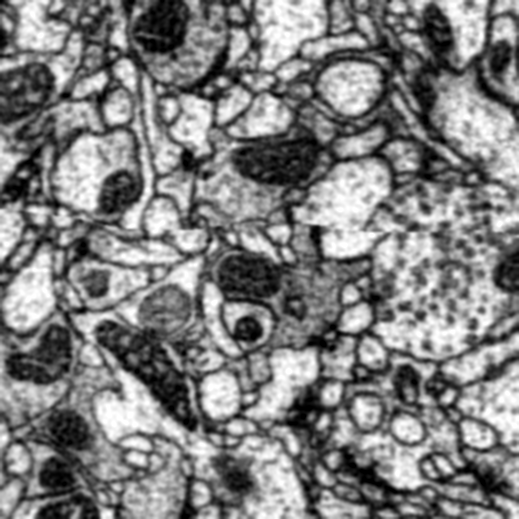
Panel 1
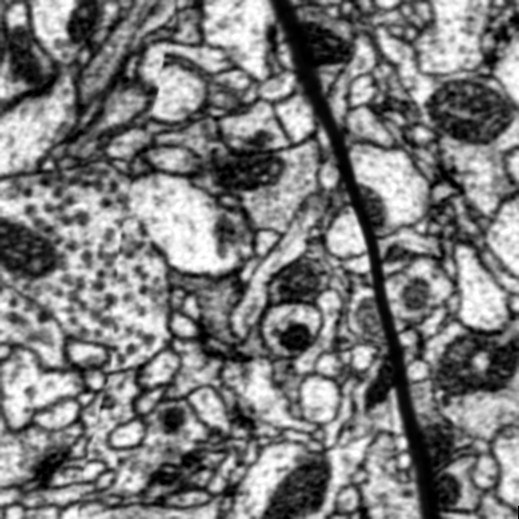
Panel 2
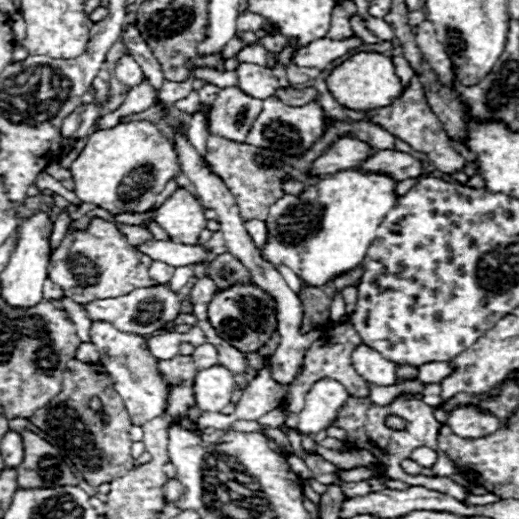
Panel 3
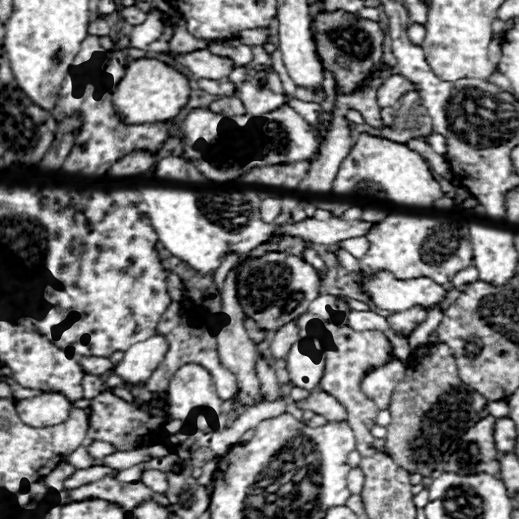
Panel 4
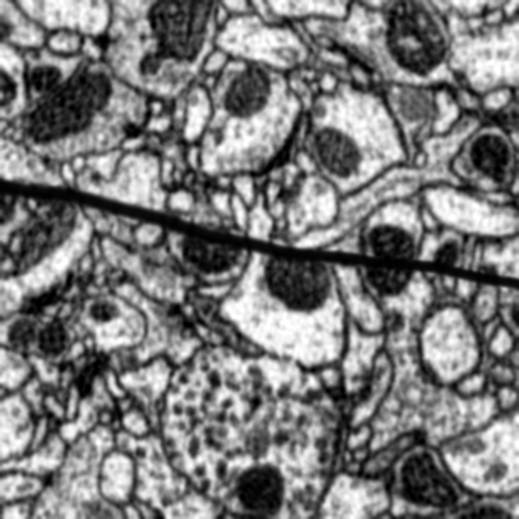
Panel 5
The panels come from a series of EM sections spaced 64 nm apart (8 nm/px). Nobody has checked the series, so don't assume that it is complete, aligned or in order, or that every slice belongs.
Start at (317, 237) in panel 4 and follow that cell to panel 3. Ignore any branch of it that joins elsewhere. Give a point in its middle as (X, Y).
(170, 253)

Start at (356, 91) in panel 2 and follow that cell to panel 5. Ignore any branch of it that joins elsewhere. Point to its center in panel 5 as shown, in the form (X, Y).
(447, 112)

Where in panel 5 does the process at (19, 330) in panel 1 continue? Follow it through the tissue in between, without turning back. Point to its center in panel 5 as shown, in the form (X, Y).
(280, 48)

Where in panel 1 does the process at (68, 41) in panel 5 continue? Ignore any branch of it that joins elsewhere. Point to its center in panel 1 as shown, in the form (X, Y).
(17, 462)

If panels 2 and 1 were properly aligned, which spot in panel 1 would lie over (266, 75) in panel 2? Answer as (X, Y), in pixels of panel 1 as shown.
(261, 68)

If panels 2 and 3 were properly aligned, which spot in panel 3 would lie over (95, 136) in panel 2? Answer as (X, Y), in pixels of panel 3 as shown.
(436, 152)

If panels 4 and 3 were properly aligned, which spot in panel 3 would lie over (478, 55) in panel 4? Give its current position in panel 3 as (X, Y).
(37, 34)

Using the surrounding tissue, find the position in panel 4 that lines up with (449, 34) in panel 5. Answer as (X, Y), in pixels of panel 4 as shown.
(480, 81)

